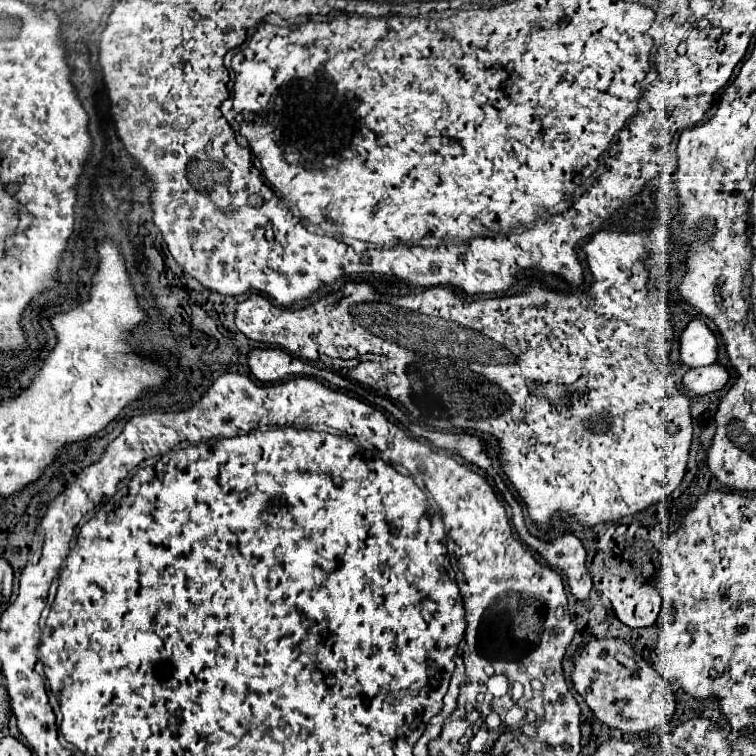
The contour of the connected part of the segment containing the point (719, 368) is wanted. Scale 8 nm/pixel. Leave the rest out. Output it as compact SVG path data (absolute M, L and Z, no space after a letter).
M720 363L696 367L684 375L684 389L694 395L706 395L722 389L728 383L728 379L730 379L730 373Z

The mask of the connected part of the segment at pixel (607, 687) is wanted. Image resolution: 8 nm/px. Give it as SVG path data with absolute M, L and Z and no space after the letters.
M592 639L576 659L572 683L604 725L628 735L668 725L674 717L676 703L670 685L622 639Z

